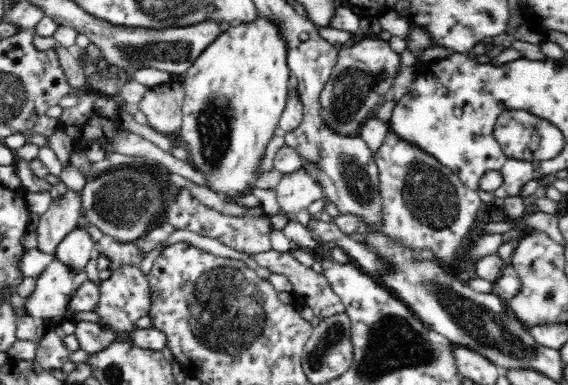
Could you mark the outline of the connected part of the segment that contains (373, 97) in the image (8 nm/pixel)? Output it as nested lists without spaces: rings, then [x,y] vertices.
[[[364,36],[351,47],[339,47],[337,64],[320,95],[322,118],[340,134],[359,134],[361,126],[373,117],[373,108],[391,92],[400,64],[400,54],[378,37]]]

